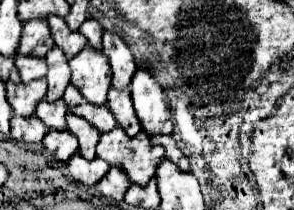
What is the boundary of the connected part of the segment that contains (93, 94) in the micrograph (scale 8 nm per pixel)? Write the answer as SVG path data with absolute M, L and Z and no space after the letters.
M85 47L69 61L71 85L75 85L85 101L105 105L109 93L109 61L103 53Z

